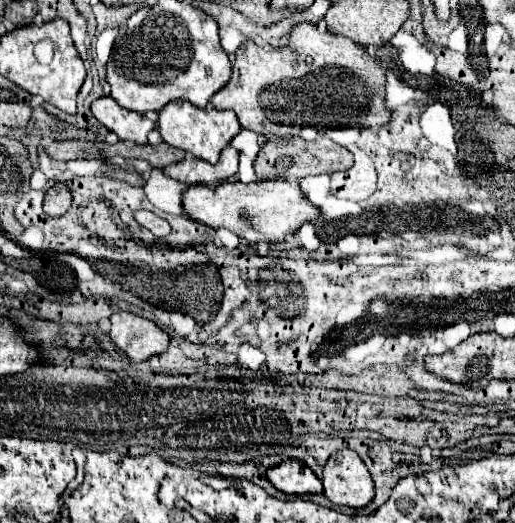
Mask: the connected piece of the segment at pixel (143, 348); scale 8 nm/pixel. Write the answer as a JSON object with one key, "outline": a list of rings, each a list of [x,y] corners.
{"outline":[[[118,311],[110,321],[110,337],[114,345],[134,363],[148,361],[150,357],[164,353],[170,343],[168,333],[164,333],[156,323],[130,311]]]}

